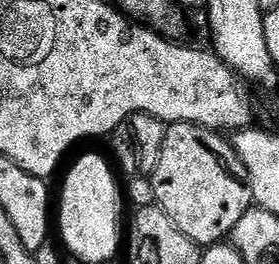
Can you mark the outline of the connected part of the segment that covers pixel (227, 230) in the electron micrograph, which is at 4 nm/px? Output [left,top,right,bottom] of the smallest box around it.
[151,124,254,246]

